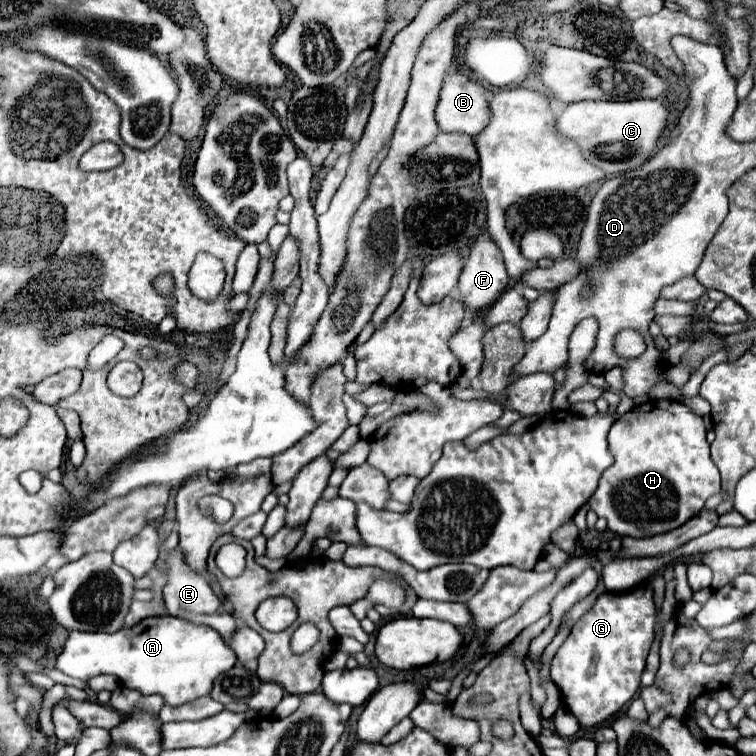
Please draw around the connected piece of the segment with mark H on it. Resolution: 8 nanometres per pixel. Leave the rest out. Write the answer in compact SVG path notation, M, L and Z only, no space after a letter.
M654 400L654 406L636 406L634 410L626 412L624 416L620 416L620 422L614 422L608 434L608 446L610 446L610 454L614 456L614 464L610 468L604 470L600 484L596 488L596 492L590 496L590 508L608 520L608 528L620 536L636 536L636 538L644 538L644 536L654 536L654 534L662 534L668 530L674 530L678 526L682 526L684 522L688 522L692 516L696 516L702 508L704 502L716 492L720 490L720 472L716 464L714 464L710 455L710 444L706 442L706 428L700 416L696 416L690 408L686 408L682 402L676 400Z

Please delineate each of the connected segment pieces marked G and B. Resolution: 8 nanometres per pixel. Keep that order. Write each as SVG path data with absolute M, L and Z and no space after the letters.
M640 586L638 590L628 590L624 594L604 592L598 596L594 606L574 624L568 640L558 648L556 656L552 658L552 682L560 688L566 708L578 718L582 728L596 726L612 718L638 692L646 656L654 640L654 620L656 608L650 586Z
M460 72L444 76L436 122L442 132L464 132L476 136L488 124L488 102L484 88Z

